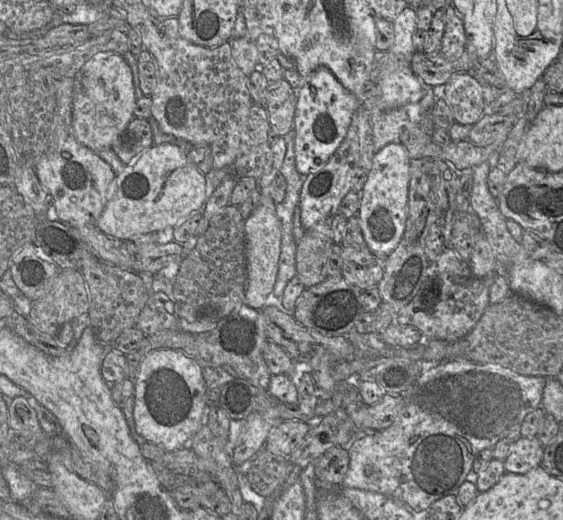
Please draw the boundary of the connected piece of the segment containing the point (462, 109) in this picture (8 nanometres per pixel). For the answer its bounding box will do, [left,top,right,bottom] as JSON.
[441,73,485,125]

